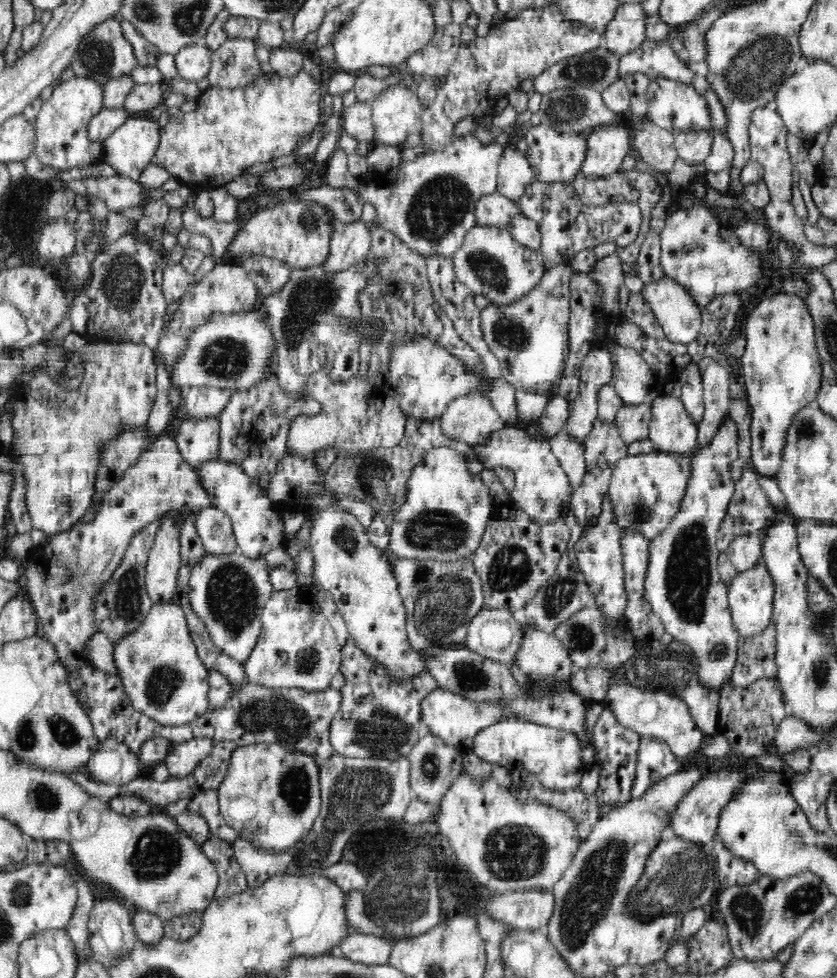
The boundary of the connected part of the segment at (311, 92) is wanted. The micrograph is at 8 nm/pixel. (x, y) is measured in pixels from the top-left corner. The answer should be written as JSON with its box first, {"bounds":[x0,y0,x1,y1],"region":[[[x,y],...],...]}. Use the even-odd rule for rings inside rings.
{"bounds":[150,67,324,189],"region":[[[303,67],[294,75],[258,75],[252,84],[248,82],[242,88],[208,87],[195,99],[196,108],[192,112],[172,111],[169,122],[159,130],[159,145],[150,163],[160,165],[189,187],[202,182],[210,182],[210,189],[222,187],[245,174],[245,170],[254,164],[266,164],[295,154],[298,146],[321,125],[320,104],[324,94],[322,83],[316,82]]]}

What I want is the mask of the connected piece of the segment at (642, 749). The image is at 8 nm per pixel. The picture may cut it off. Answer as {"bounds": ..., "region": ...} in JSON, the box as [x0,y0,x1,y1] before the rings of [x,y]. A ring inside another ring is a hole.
{"bounds":[630,737,682,801],"region":[[[641,737],[636,762],[636,778],[631,784],[630,801],[646,797],[654,784],[673,776],[682,766],[670,746],[657,739]]]}

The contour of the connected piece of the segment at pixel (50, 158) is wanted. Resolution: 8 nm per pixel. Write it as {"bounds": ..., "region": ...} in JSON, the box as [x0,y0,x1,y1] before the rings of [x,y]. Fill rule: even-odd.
{"bounds":[32,76,103,170],"region":[[[75,76],[60,82],[32,121],[36,131],[34,154],[46,166],[58,170],[90,166],[102,161],[103,147],[100,142],[88,140],[87,128],[92,117],[102,109],[103,85],[90,78]]]}

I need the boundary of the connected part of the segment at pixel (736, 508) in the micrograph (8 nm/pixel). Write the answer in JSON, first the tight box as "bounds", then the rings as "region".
{"bounds":[717,462,781,553],"region":[[[750,462],[744,463],[742,476],[735,482],[734,496],[727,507],[727,512],[720,526],[719,534],[717,535],[717,545],[721,552],[726,553],[729,544],[737,537],[749,534],[759,534],[764,536],[765,531],[769,530],[770,526],[780,518],[781,512],[774,508],[770,503],[770,498],[766,496],[762,484],[758,482],[758,473],[752,469]]]}

